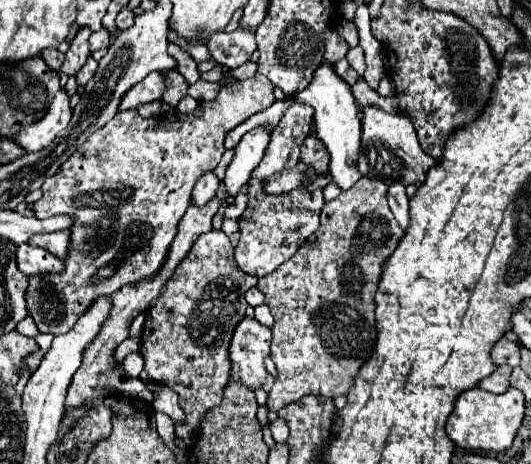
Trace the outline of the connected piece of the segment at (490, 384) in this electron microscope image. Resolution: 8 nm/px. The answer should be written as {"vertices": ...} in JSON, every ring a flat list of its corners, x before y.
{"vertices":[[499,365,493,375,485,377,479,383,479,387,485,391,491,391,491,393,505,393,509,389,509,375,511,375,511,369,505,365]]}

